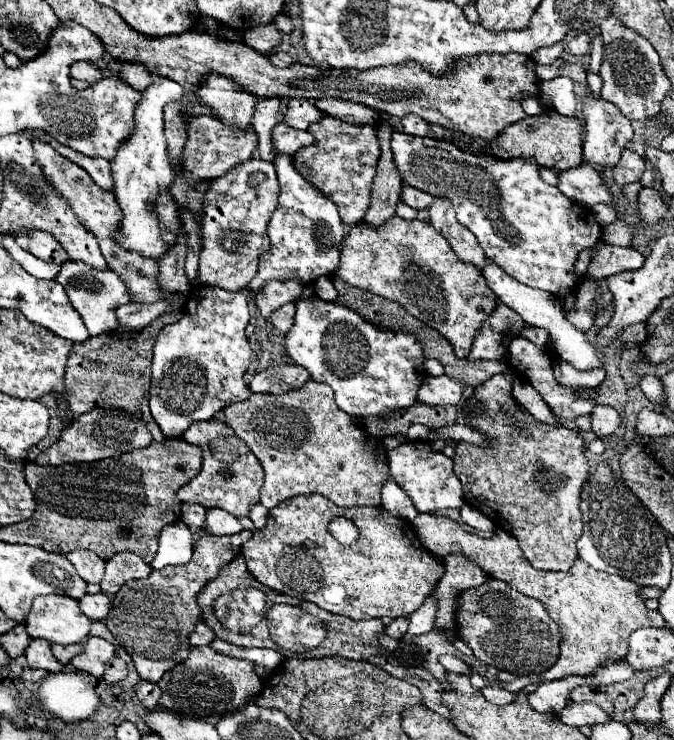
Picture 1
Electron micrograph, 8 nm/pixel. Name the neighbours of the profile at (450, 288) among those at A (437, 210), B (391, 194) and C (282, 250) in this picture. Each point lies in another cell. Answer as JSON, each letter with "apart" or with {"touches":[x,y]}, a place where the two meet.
{"A":{"touches":[452,248]},"B":{"touches":[379,225]},"C":{"touches":[339,256]}}

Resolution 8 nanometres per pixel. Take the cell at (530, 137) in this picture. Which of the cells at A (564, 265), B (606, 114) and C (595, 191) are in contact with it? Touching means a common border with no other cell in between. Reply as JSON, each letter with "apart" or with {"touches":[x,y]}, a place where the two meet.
{"A":{"touches":[515,158]},"B":{"touches":[581,153]},"C":{"touches":[570,168]}}

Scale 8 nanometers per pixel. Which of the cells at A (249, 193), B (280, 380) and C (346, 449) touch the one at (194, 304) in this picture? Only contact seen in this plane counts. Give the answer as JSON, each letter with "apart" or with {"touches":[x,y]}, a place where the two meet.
{"A":{"touches":[222,287]},"B":{"touches":[249,387]},"C":{"touches":[236,401]}}

